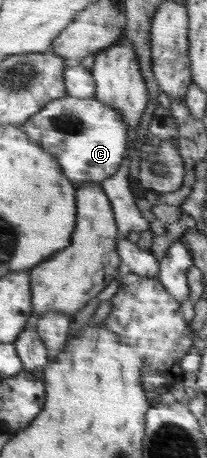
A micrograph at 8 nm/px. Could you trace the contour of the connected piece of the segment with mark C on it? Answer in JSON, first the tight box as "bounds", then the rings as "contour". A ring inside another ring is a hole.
{"bounds":[21,95,131,188],"contour":[[[65,95],[58,100],[53,100],[41,112],[35,113],[29,120],[21,124],[27,135],[35,140],[46,152],[59,161],[63,173],[71,180],[71,185],[76,188],[82,183],[103,183],[103,180],[112,177],[121,167],[123,157],[130,152],[131,135],[122,118],[122,115],[105,102],[97,98],[79,99]]]}

